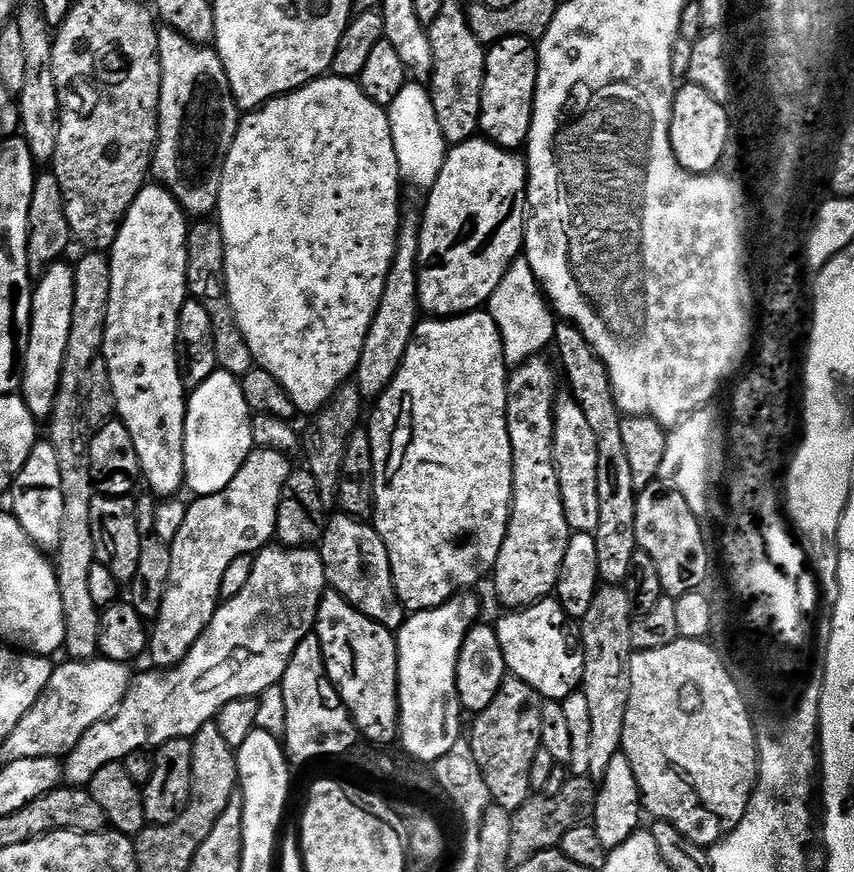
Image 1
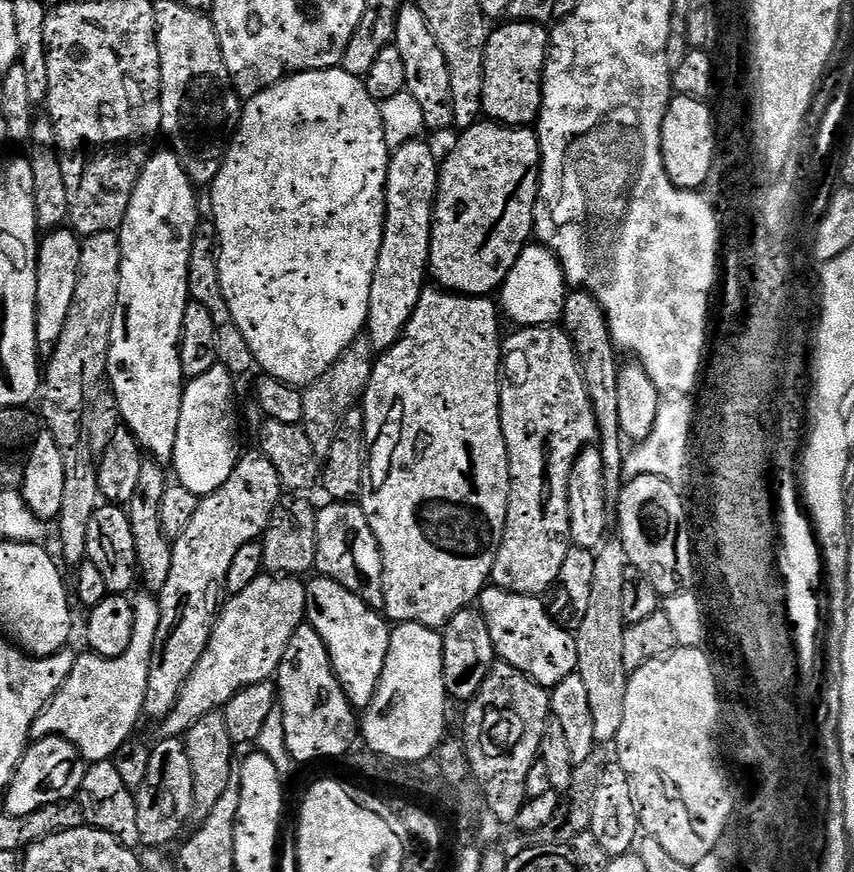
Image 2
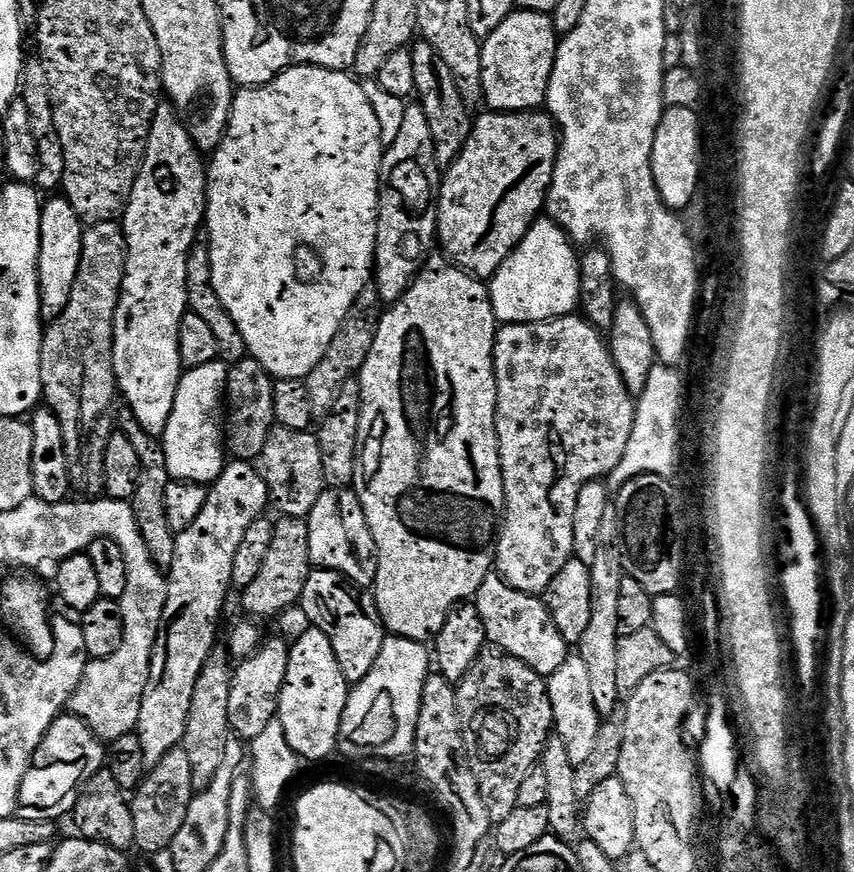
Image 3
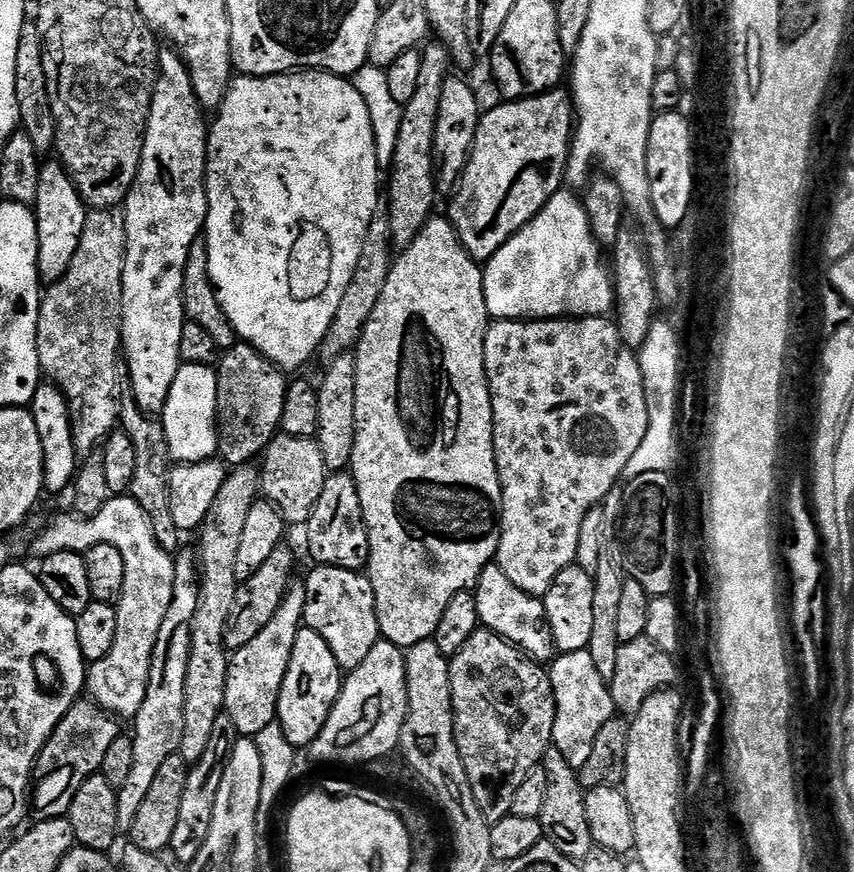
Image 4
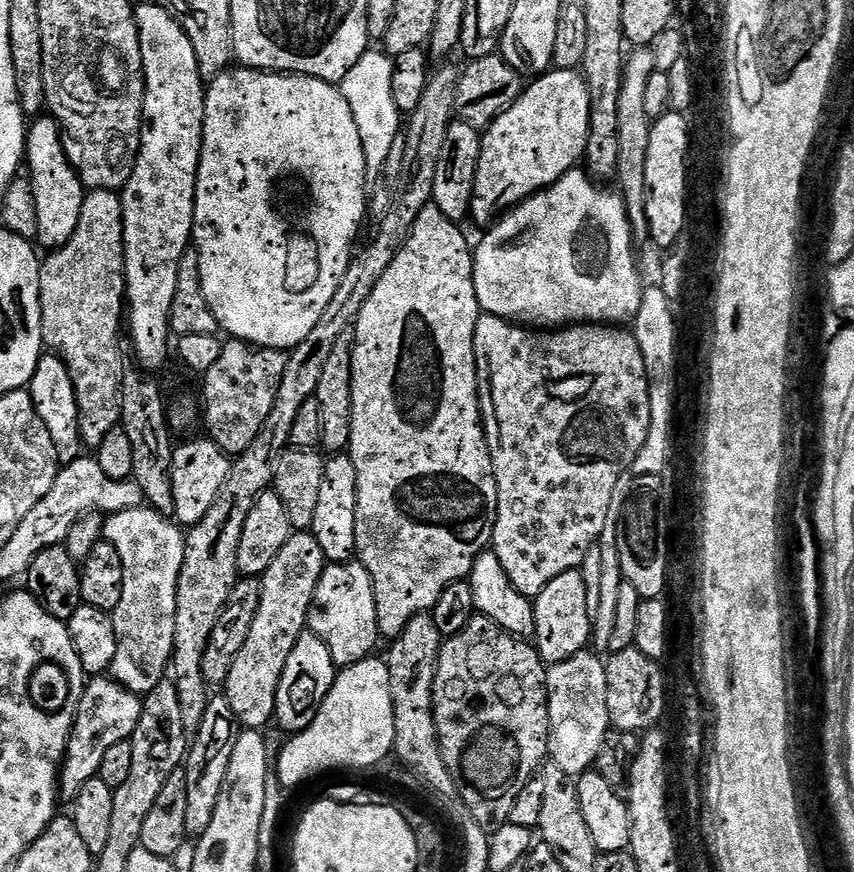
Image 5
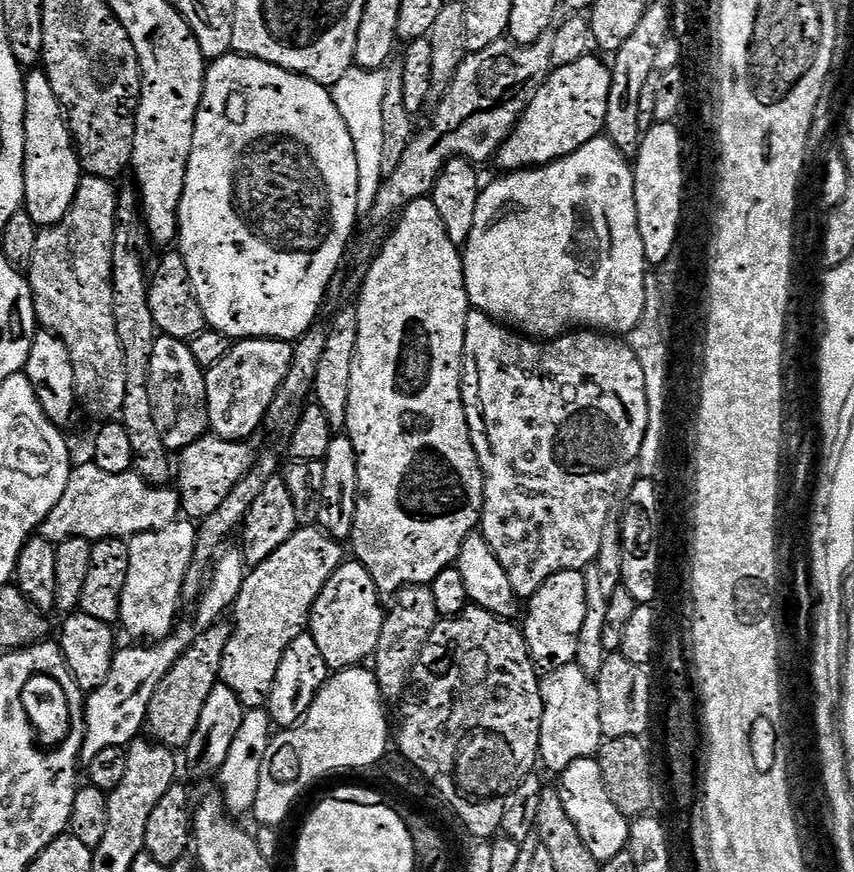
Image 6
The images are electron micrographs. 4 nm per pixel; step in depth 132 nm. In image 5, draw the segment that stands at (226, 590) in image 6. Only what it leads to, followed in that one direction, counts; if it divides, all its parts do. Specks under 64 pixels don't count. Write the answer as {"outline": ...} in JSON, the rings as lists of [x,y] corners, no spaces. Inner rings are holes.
{"outline":[[[107,675],[89,679],[85,683],[58,777],[58,792],[63,799],[65,796],[65,801],[73,800],[78,790],[86,786],[86,782],[97,779],[102,757],[106,755],[106,750],[110,750],[110,746],[123,740],[131,740],[138,726],[138,718],[142,718],[143,705],[141,697],[135,696]]]}

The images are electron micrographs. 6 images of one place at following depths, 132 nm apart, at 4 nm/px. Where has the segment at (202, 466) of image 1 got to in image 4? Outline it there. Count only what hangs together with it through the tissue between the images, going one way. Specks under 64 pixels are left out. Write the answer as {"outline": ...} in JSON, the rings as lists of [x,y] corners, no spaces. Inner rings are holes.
{"outline":[[[181,363],[178,374],[174,374],[174,386],[170,386],[170,398],[162,413],[166,430],[168,453],[176,464],[193,464],[211,460],[218,452],[216,433],[216,411],[218,410],[218,378],[213,365]]]}

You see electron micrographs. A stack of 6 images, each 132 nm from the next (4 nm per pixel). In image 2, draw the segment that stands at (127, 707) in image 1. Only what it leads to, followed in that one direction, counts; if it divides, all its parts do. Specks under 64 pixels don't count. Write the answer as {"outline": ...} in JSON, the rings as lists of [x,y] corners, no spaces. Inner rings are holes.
{"outline":[[[261,574],[246,590],[229,595],[223,601],[210,642],[202,658],[198,658],[198,666],[194,666],[190,678],[186,678],[176,705],[159,725],[161,737],[183,737],[198,718],[221,711],[238,690],[275,677],[282,654],[286,654],[286,646],[290,646],[290,638],[294,638],[294,630],[306,620],[304,585],[303,579],[294,576],[277,578]]]}

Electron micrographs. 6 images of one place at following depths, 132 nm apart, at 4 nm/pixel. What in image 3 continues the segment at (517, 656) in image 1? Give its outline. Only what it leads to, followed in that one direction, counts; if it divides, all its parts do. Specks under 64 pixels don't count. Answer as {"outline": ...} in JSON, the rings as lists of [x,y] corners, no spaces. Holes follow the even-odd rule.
{"outline":[[[490,574],[482,582],[482,586],[477,590],[474,603],[478,614],[482,614],[482,626],[488,635],[488,644],[501,648],[506,654],[526,662],[530,670],[534,670],[539,676],[549,678],[570,655],[570,645],[562,634],[558,634],[558,626],[554,626],[554,618],[550,614],[547,603],[540,596],[531,596],[525,592],[520,592],[507,584],[499,574]]]}

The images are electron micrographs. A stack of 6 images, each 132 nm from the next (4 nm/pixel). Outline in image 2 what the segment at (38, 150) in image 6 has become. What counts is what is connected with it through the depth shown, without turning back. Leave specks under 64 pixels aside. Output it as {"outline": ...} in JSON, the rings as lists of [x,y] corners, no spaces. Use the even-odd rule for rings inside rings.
{"outline":[[[65,226],[47,233],[36,249],[36,346],[41,357],[52,355],[58,338],[62,338],[62,330],[66,327],[70,302],[74,302],[74,286],[78,286],[81,243],[81,237],[71,227]]]}

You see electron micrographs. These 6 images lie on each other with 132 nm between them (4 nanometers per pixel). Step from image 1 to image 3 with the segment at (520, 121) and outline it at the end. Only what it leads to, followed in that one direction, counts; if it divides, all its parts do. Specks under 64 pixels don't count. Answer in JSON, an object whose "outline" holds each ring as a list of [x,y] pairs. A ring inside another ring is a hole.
{"outline":[[[517,10],[482,41],[483,103],[494,112],[531,112],[548,99],[558,35],[547,12]]]}

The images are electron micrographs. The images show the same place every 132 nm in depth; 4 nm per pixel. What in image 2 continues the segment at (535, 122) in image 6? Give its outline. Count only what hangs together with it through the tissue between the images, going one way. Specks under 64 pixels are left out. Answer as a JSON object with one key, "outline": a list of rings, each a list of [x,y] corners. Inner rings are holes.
{"outline":[[[481,122],[473,126],[473,128],[463,129],[459,133],[460,141],[456,144],[456,149],[453,150],[452,153],[449,154],[448,157],[443,157],[442,163],[440,164],[440,185],[438,186],[438,190],[436,191],[436,208],[432,212],[432,241],[430,242],[430,254],[428,255],[428,262],[430,265],[430,276],[443,291],[446,292],[454,292],[461,296],[487,296],[491,297],[493,293],[497,291],[503,285],[504,279],[507,278],[508,272],[514,266],[514,262],[518,262],[518,258],[522,254],[522,250],[528,247],[530,241],[534,236],[534,229],[532,226],[532,219],[534,218],[534,210],[536,209],[536,195],[538,194],[538,190],[540,189],[540,137],[536,135],[535,131],[531,127],[528,126],[509,126],[506,124],[497,124],[495,122]]]}

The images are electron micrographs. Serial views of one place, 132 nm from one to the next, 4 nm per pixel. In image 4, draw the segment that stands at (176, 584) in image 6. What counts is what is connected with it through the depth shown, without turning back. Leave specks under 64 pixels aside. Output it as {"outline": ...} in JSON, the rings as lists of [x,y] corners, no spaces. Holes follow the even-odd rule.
{"outline":[[[113,495],[112,500],[106,502],[102,510],[98,510],[98,514],[87,518],[75,514],[67,515],[54,517],[37,534],[36,541],[32,544],[32,552],[36,558],[43,558],[50,554],[58,554],[61,550],[71,549],[72,540],[84,540],[83,542],[94,544],[109,544],[118,549],[118,554],[122,554],[122,563],[126,566],[126,582],[122,582],[122,594],[115,605],[118,614],[118,634],[114,634],[114,646],[110,646],[110,654],[106,654],[106,658],[101,660],[91,661],[86,672],[86,692],[90,699],[109,716],[119,718],[121,721],[131,721],[138,714],[138,710],[142,710],[142,702],[146,702],[146,690],[154,646],[158,642],[158,630],[162,630],[162,620],[166,618],[166,610],[170,610],[170,602],[174,594],[176,562],[173,553],[162,550],[162,546],[158,546],[154,538],[154,530],[150,526],[150,518],[131,495]]]}

